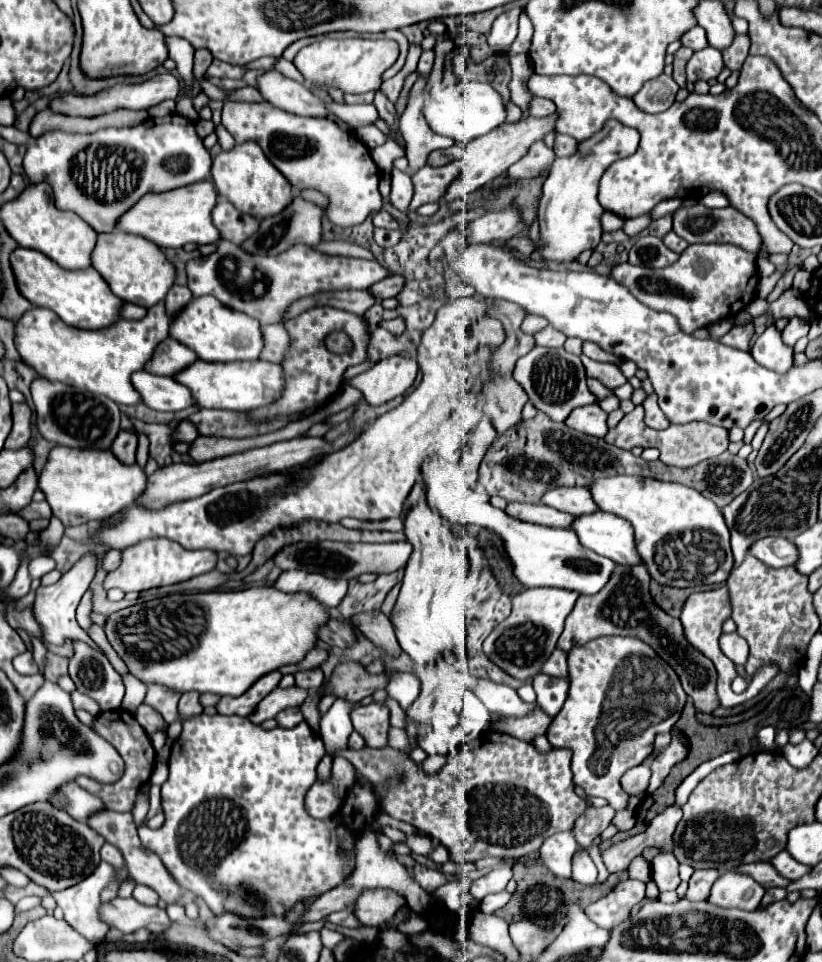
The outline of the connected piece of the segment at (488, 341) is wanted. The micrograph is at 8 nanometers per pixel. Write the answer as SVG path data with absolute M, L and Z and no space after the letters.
M482 318L474 326L474 338L480 346L500 346L506 340L506 330L496 318Z

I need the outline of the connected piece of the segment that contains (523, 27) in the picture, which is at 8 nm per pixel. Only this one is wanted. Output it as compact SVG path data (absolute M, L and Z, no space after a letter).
M526 14L520 16L518 28L520 28L520 32L518 32L518 38L516 38L516 42L512 44L510 52L512 52L512 54L528 54L528 50L530 50L530 40L532 40L532 22L530 22L530 18L528 18Z

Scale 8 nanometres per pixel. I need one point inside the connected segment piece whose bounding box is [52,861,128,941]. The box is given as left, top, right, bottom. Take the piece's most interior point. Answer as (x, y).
(80, 904)

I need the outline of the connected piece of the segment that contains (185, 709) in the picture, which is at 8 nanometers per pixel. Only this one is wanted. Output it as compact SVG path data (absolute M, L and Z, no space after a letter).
M194 690L188 692L188 694L182 694L180 706L178 706L178 710L180 710L182 716L196 716L196 714L202 712L202 706L200 706L200 702L198 702L198 696L200 696L200 694L196 694Z

